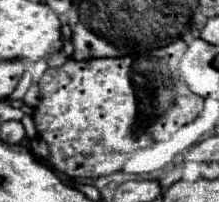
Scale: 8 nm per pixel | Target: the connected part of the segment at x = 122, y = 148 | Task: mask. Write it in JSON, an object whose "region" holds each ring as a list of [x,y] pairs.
{"region":[[[175,40],[165,48],[153,50],[149,56],[121,56],[121,58],[93,58],[93,60],[73,60],[57,68],[47,68],[41,86],[41,102],[37,110],[37,130],[39,136],[49,144],[53,158],[49,164],[53,170],[67,174],[71,178],[99,178],[113,174],[123,168],[125,158],[137,148],[151,146],[153,142],[167,140],[173,132],[189,122],[193,122],[203,110],[203,98],[195,96],[187,84],[181,80],[181,74],[175,62],[181,60],[187,44]]]}

